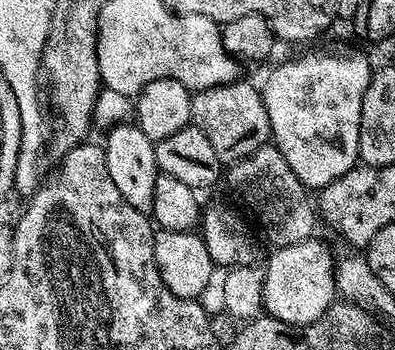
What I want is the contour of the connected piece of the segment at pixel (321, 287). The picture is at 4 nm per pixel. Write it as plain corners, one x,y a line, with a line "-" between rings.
320,238
304,239
295,245
278,247
272,253
269,263
264,264
265,284
263,285
263,301
265,302
264,314
272,319
290,323
293,327
306,327
311,321
323,317
323,313
335,301
337,295
337,277
335,274
335,255
329,252
325,243
320,243

